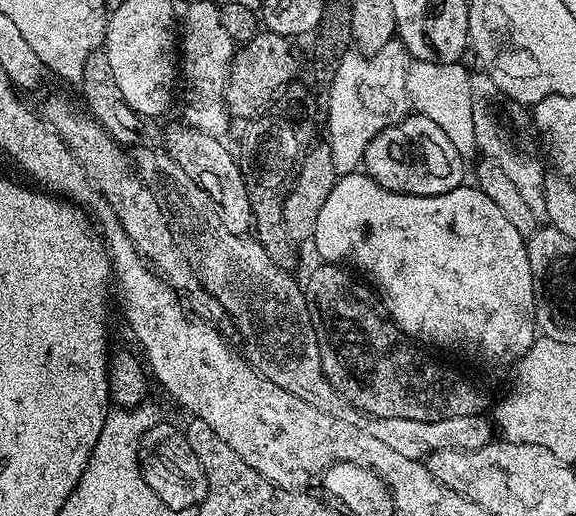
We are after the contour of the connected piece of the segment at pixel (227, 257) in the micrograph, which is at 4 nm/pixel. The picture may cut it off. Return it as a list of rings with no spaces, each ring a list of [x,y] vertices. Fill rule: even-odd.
[[[158,147],[135,148],[132,160],[139,179],[152,191],[156,203],[160,203],[172,231],[175,249],[194,272],[197,284],[202,284],[230,316],[242,340],[241,352],[260,376],[304,399],[304,403],[312,403],[316,411],[344,419],[413,461],[422,461],[431,453],[445,449],[479,449],[490,444],[492,421],[486,415],[452,415],[452,419],[439,421],[380,419],[367,417],[355,405],[348,403],[348,399],[344,399],[344,395],[340,395],[340,391],[336,391],[324,375],[320,347],[308,315],[303,286],[299,282],[297,285],[285,273],[286,269],[273,261],[261,242],[253,236],[228,231],[228,227],[220,223],[220,215],[216,215],[212,199],[208,199],[206,192],[192,183],[192,179],[188,179],[180,163],[173,161],[169,153]]]

